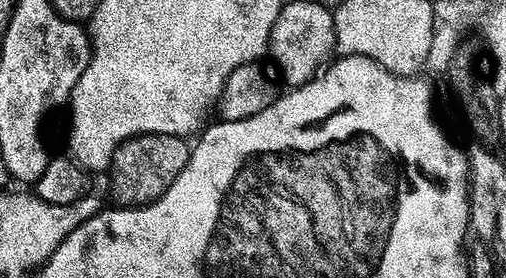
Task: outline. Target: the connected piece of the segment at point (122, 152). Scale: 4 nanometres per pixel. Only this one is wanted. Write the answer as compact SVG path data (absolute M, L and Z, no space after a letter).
M137 135L135 139L125 139L116 149L108 168L110 187L117 202L127 207L155 203L172 181L180 177L184 165L188 165L191 150L191 144L181 135Z

